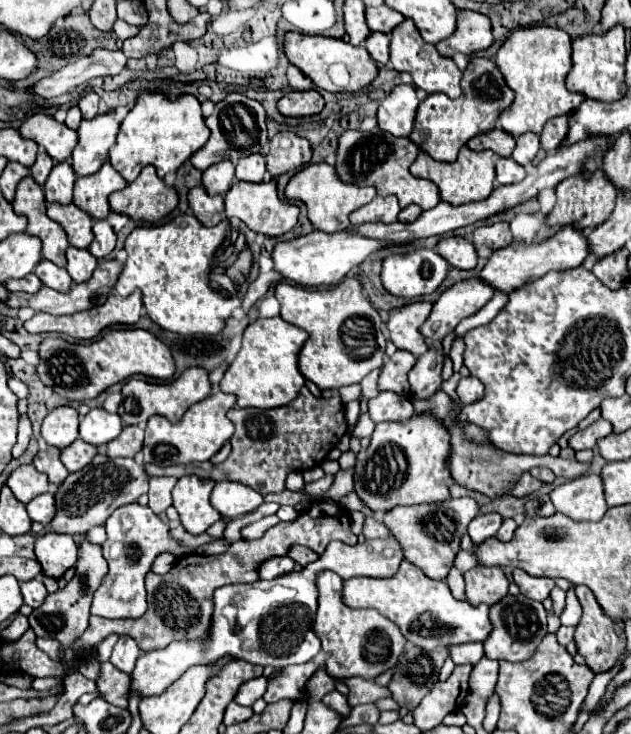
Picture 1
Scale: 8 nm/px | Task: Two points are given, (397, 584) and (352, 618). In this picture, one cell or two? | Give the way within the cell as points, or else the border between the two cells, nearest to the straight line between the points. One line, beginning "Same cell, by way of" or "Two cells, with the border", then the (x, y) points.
Two cells, with the border (345, 580), (342, 593), (344, 603), (354, 609), (376, 609), (376, 611), (379, 611), (384, 617), (393, 621), (400, 628), (408, 644)

